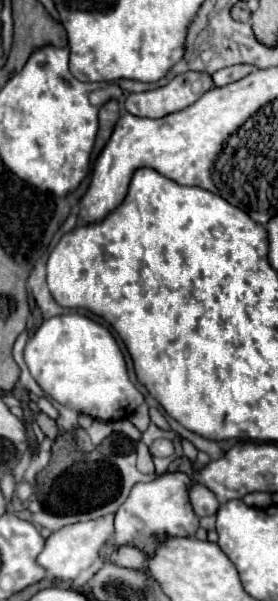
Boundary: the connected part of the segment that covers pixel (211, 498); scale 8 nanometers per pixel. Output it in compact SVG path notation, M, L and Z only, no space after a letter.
M194 484L190 488L190 504L192 504L192 508L198 516L212 516L212 514L218 512L216 496L200 484Z

